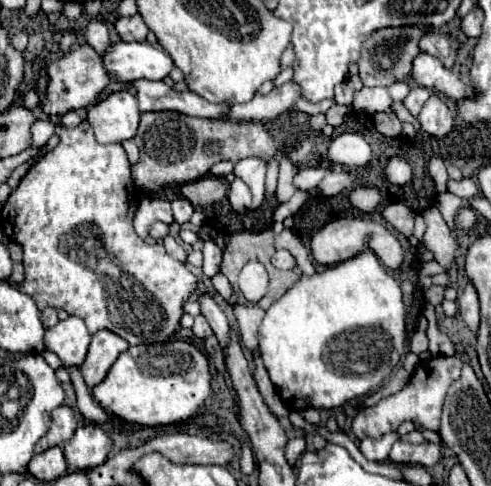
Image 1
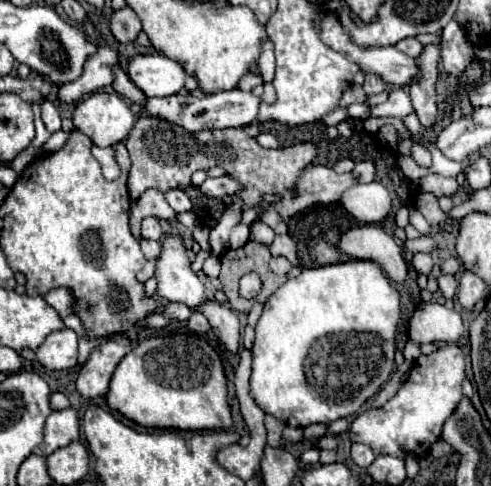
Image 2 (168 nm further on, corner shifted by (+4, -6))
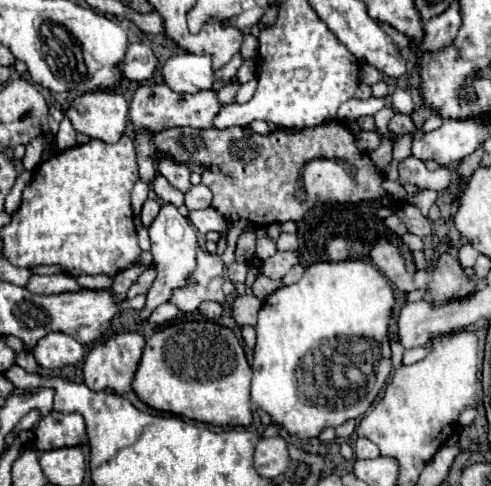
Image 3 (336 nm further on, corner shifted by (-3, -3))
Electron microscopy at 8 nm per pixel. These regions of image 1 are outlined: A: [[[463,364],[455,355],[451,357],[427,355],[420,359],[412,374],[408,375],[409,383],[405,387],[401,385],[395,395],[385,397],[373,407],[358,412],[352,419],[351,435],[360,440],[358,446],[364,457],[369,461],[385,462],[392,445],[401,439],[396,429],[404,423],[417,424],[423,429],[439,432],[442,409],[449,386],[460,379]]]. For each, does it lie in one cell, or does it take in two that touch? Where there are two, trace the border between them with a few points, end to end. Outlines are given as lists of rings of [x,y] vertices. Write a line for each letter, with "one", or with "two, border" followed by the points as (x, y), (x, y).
A: two, border (395, 432), (391, 431), (377, 438), (365, 436), (360, 440)

